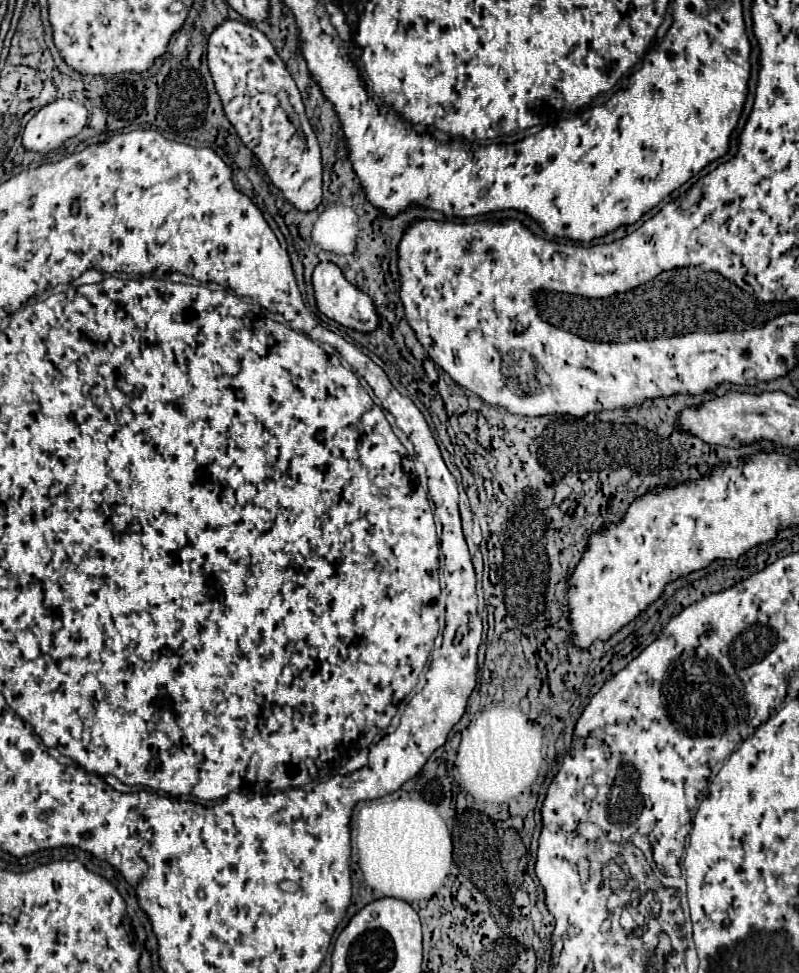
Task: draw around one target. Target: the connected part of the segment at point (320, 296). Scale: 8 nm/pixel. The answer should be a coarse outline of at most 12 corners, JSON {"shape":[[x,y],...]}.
{"shape":[[333,263],[313,271],[317,307],[343,327],[379,327],[373,299]]}

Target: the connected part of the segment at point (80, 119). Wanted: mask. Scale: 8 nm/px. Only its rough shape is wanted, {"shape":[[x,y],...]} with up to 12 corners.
{"shape":[[71,99],[43,107],[23,147],[47,153],[75,137],[87,109]]}

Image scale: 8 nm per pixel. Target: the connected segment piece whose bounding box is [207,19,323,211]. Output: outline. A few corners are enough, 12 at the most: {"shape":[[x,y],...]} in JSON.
{"shape":[[225,19],[207,63],[229,123],[283,197],[321,199],[321,153],[285,63]]}

